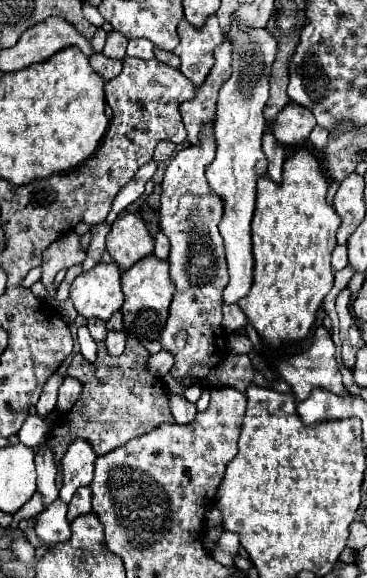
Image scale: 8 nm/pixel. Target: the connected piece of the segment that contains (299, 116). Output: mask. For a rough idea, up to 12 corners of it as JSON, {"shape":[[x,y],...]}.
{"shape":[[288,103],[272,133],[286,147],[300,147],[316,121],[310,109]]}

